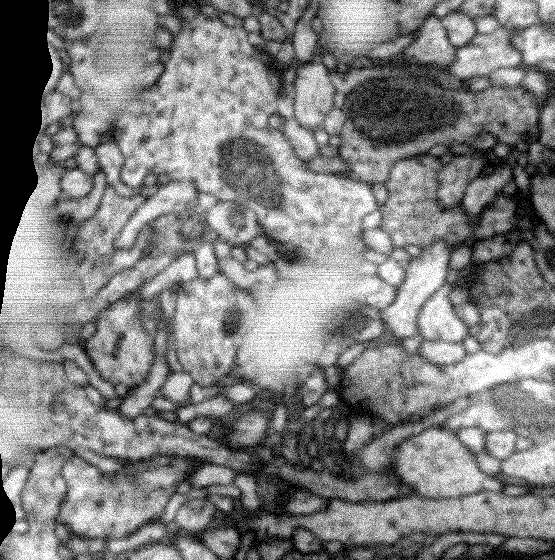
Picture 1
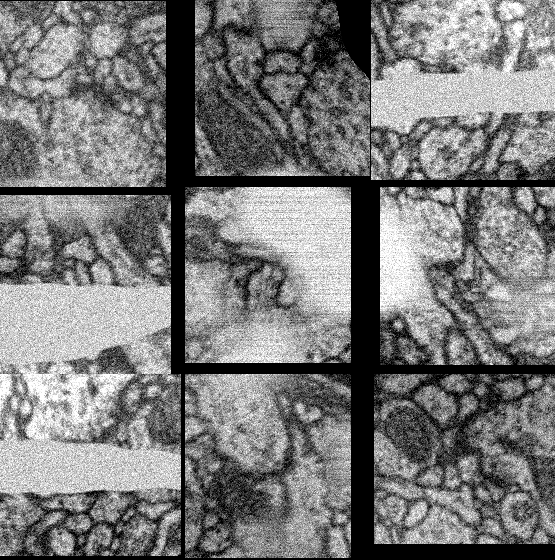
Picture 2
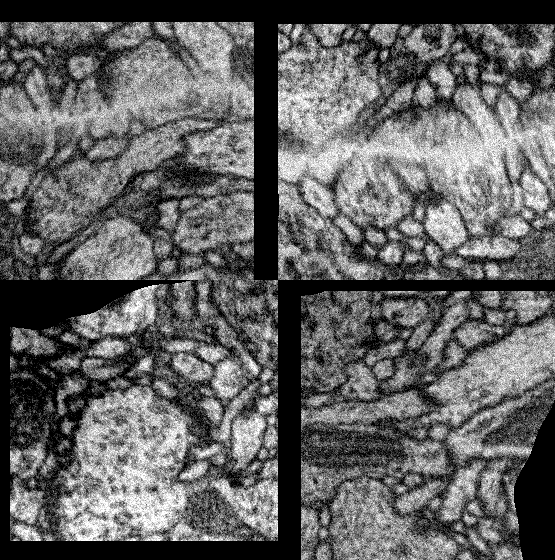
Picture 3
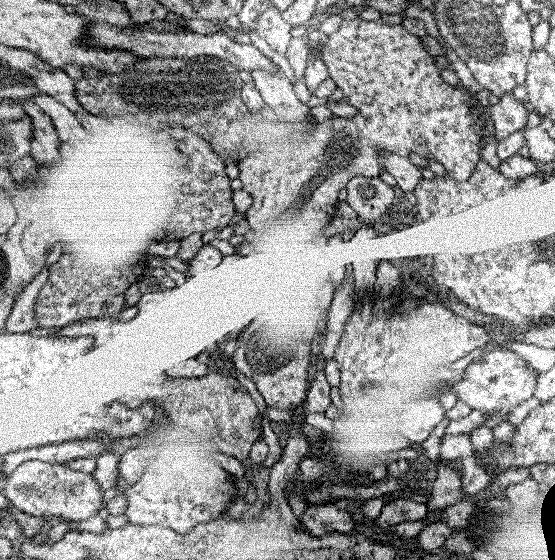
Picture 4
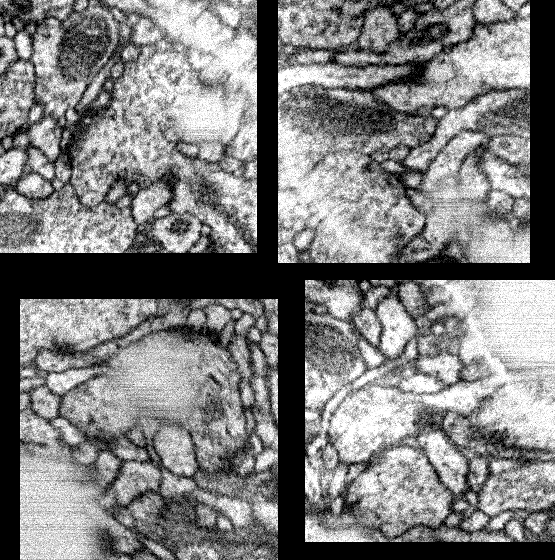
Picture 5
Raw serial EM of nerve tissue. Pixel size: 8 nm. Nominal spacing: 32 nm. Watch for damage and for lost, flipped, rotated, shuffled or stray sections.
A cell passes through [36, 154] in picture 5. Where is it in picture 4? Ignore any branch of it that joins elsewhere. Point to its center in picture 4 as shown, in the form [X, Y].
[514, 142]

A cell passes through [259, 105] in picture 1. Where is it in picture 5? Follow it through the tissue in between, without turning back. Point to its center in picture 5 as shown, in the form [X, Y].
[150, 107]

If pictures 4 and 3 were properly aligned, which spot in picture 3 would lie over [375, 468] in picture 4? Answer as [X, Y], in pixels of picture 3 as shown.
[499, 272]

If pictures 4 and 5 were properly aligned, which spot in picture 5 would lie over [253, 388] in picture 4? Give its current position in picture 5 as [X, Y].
[341, 392]

